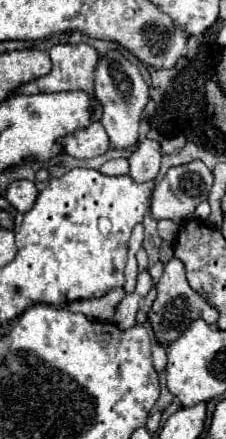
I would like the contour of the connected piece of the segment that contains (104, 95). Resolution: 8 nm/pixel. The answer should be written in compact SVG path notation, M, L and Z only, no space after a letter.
M112 49L106 55L100 57L98 67L94 71L94 81L96 81L96 91L94 95L102 101L104 115L102 115L102 125L106 127L106 133L112 141L112 147L124 149L130 147L138 141L138 129L140 129L140 115L142 109L148 103L148 85L140 75L140 69L132 65L120 49Z

